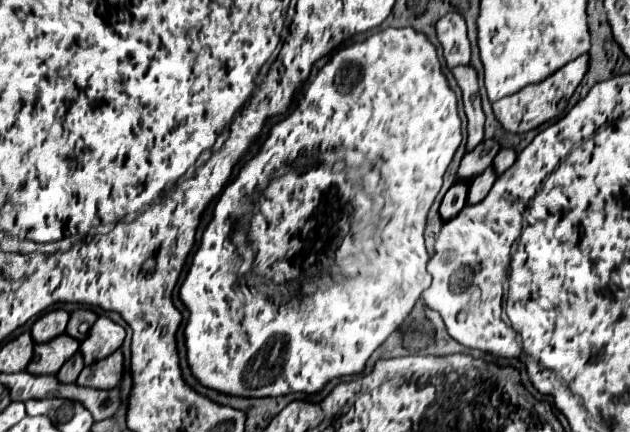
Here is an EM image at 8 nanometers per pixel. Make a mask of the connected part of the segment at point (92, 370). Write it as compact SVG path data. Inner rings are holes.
M117 350L109 358L99 360L97 364L85 366L75 384L89 386L89 388L101 388L101 390L115 388L123 378L123 370L125 370L123 352Z

